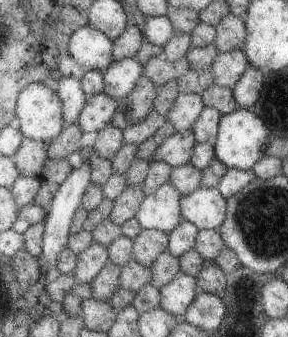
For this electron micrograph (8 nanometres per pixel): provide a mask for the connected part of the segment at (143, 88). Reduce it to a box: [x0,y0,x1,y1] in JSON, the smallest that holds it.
[109,75,157,129]

